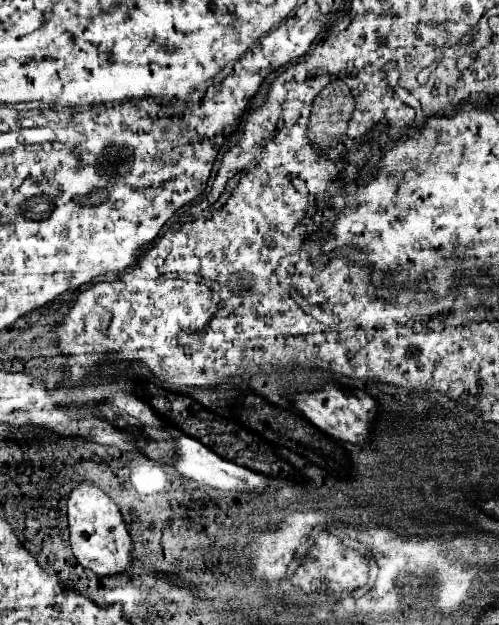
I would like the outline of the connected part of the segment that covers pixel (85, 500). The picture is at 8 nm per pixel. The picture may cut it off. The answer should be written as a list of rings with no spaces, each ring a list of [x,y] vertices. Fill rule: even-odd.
[[[82,482],[76,484],[68,498],[70,544],[78,562],[92,570],[96,576],[118,576],[130,570],[132,564],[132,538],[120,516],[118,506],[98,486]]]

